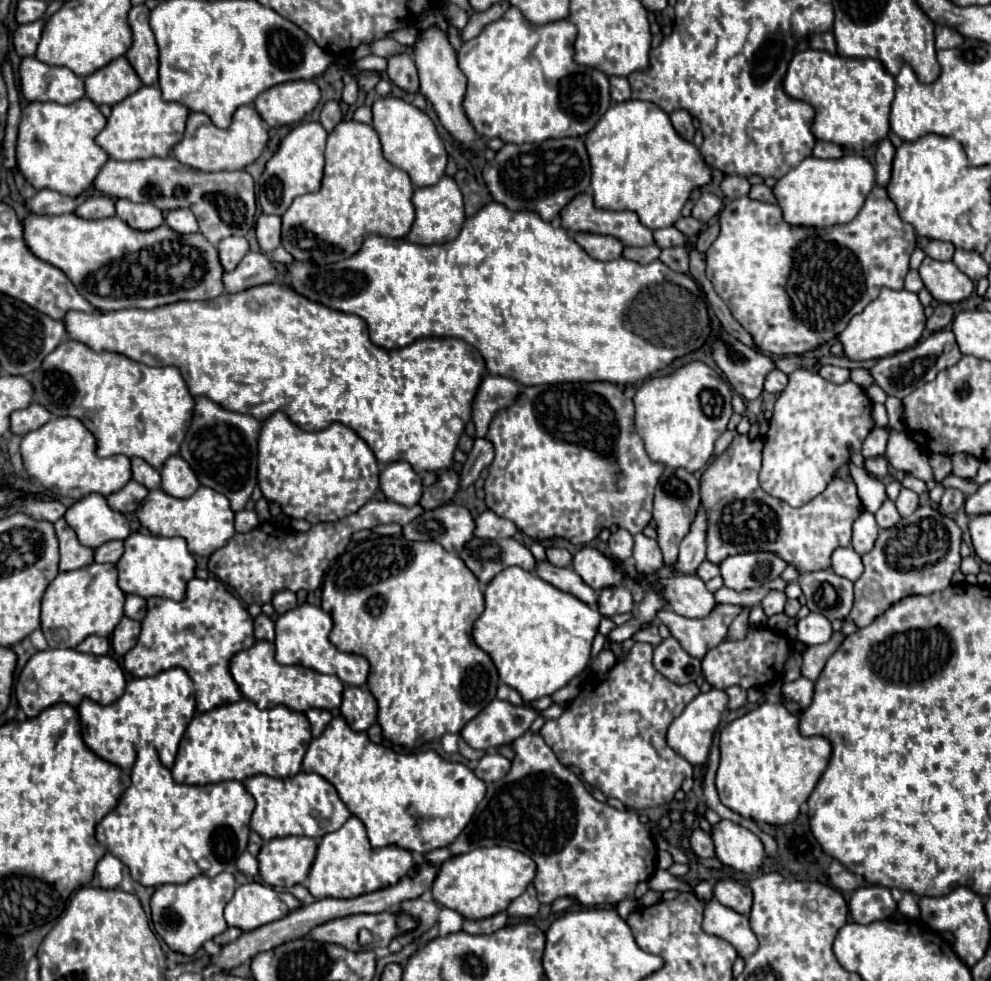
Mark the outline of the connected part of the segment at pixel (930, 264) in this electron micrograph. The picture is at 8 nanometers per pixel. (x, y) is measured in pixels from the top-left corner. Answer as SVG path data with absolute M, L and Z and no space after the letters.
M925 257L919 267L919 275L931 295L941 303L959 303L975 291L973 279L961 273L951 261L935 261Z

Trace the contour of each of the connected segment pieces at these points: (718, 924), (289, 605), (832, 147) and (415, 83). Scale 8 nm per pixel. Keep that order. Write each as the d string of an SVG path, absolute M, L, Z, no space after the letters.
M711 899L705 905L703 931L731 943L737 955L743 959L751 957L759 947L757 937L749 927L749 919L737 911L731 911L729 907L723 907L717 899Z
M279 591L279 593L273 597L271 605L273 605L275 611L281 615L281 613L297 607L297 597L295 597L293 591Z
M817 141L813 147L813 157L821 157L821 159L839 159L843 157L843 151L839 145L835 143L825 143L825 141Z
M393 55L387 59L389 59L387 67L389 81L395 83L405 93L419 93L419 77L413 59L409 55Z

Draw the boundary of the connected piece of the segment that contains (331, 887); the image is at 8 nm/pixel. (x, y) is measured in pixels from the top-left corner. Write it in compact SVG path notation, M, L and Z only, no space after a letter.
M349 817L349 821L335 833L327 833L319 847L317 857L309 873L307 889L315 899L325 897L337 897L337 899L351 899L359 897L363 893L371 893L377 889L385 889L389 885L395 885L401 877L405 877L413 867L413 857L407 849L401 849L397 845L387 845L383 849L373 849L365 825L359 817Z

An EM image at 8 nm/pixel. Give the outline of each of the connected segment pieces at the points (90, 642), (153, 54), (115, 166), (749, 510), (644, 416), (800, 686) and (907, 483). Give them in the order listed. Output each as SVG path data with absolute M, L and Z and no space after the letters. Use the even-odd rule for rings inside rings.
M91 635L87 637L77 649L79 651L87 651L87 653L93 653L93 655L107 655L109 653L109 639L107 637L97 637L97 635Z
M135 5L129 13L129 23L133 29L133 45L127 51L127 59L135 67L139 79L145 85L153 85L159 79L159 49L149 27L147 5Z
M151 157L145 161L109 159L97 175L95 187L115 199L123 197L133 203L151 203L161 211L187 207L197 217L199 231L211 243L219 243L231 235L247 235L255 225L253 177L247 171L205 173L179 163L175 157Z
M737 435L733 443L721 455L715 455L713 463L701 473L699 491L701 491L703 509L707 513L707 559L719 565L729 555L751 553L751 551L771 551L779 559L783 559L787 565L795 567L801 575L829 569L831 553L837 547L851 545L851 525L863 513L863 503L857 495L855 483L845 481L841 477L833 477L823 493L811 499L805 507L793 509L787 503L777 501L775 497L767 495L759 487L757 475L761 469L761 451L763 451L763 437L757 437L755 441L751 441L749 435Z
M693 361L669 377L653 377L645 381L633 397L635 403L635 429L645 441L647 455L671 469L687 469L695 473L703 469L713 455L717 437L727 429L731 409L731 385L719 377L711 367ZM703 411L723 411L711 419Z
M799 677L797 681L783 685L783 697L791 699L795 703L803 703L803 709L807 709L811 705L813 691L815 691L815 683L805 677Z
M905 475L903 477L903 481L901 481L901 485L903 487L907 487L907 489L911 489L911 491L915 491L915 493L923 493L923 491L927 491L927 485L925 485L925 481L921 481L921 479L917 479L917 477L913 477L913 475Z

